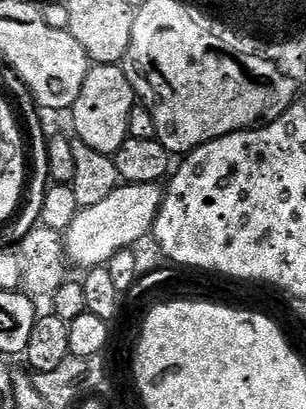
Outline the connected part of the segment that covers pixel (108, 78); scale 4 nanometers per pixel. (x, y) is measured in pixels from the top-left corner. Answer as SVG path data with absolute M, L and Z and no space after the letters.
M96 65L89 70L88 75L90 81L84 81L86 91L81 91L84 97L76 99L75 105L70 109L70 123L78 123L78 130L74 133L82 133L79 142L88 146L89 152L95 153L97 149L102 149L102 157L112 157L130 135L128 110L134 104L132 87L120 65Z

